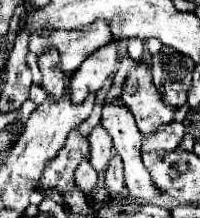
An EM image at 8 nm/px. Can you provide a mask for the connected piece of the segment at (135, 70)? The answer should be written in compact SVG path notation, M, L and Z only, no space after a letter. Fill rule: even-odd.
M137 60L123 80L123 92L119 96L137 120L143 136L151 136L157 128L173 122L177 106L171 106L163 100L159 88L153 84L151 62Z

